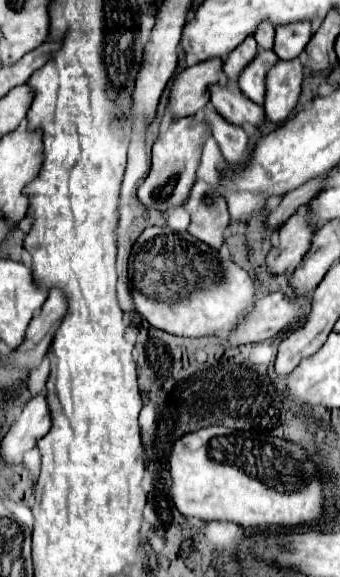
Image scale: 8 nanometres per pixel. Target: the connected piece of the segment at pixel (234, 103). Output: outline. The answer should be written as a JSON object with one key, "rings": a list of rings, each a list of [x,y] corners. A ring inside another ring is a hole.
{"rings":[[[210,84],[210,102],[232,124],[242,126],[244,122],[250,122],[252,126],[258,126],[264,120],[264,108],[254,104],[232,84]]]}

